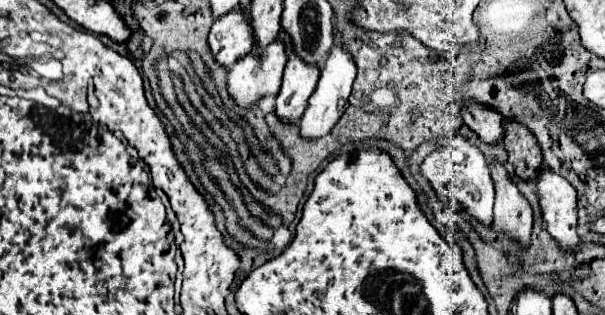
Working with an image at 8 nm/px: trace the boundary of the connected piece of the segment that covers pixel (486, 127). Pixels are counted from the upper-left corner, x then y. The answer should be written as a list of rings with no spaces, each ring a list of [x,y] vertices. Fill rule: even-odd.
[[[467,105],[463,107],[465,125],[479,135],[479,139],[487,145],[497,145],[503,139],[503,117],[497,111],[491,111],[483,105]]]

